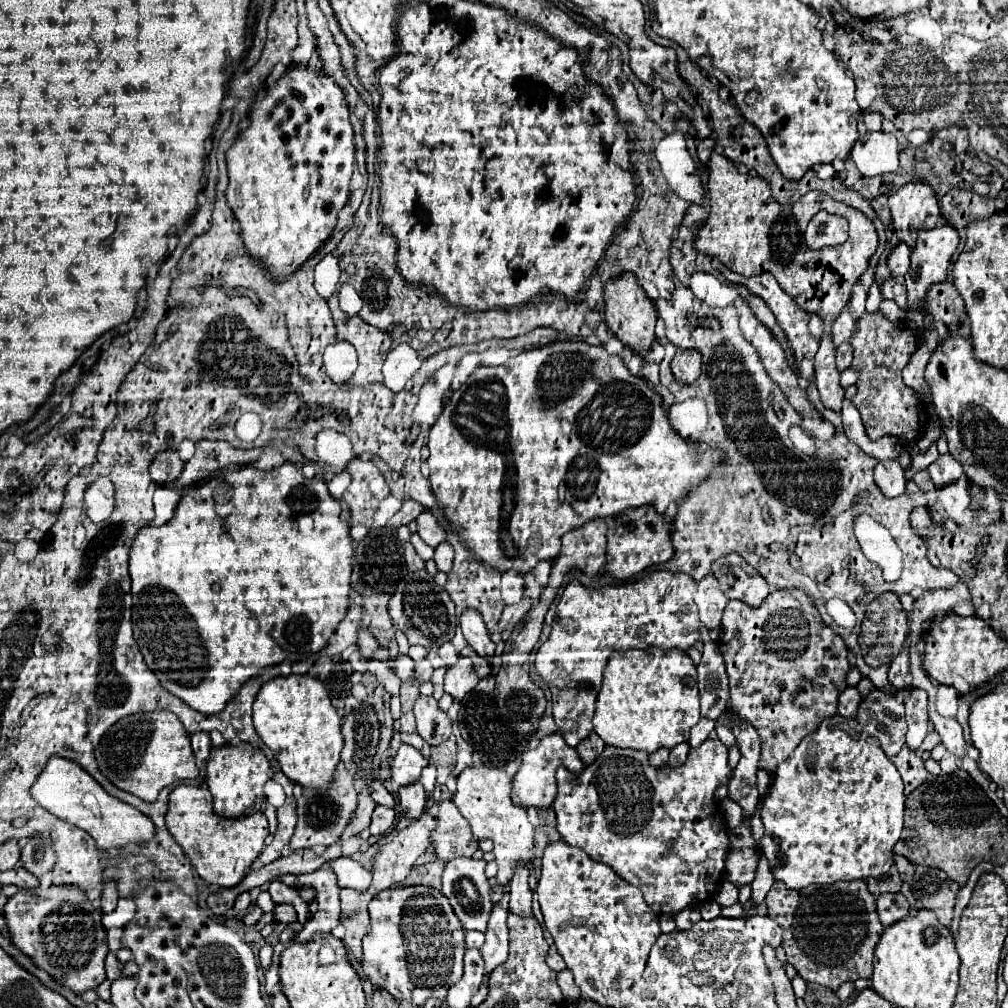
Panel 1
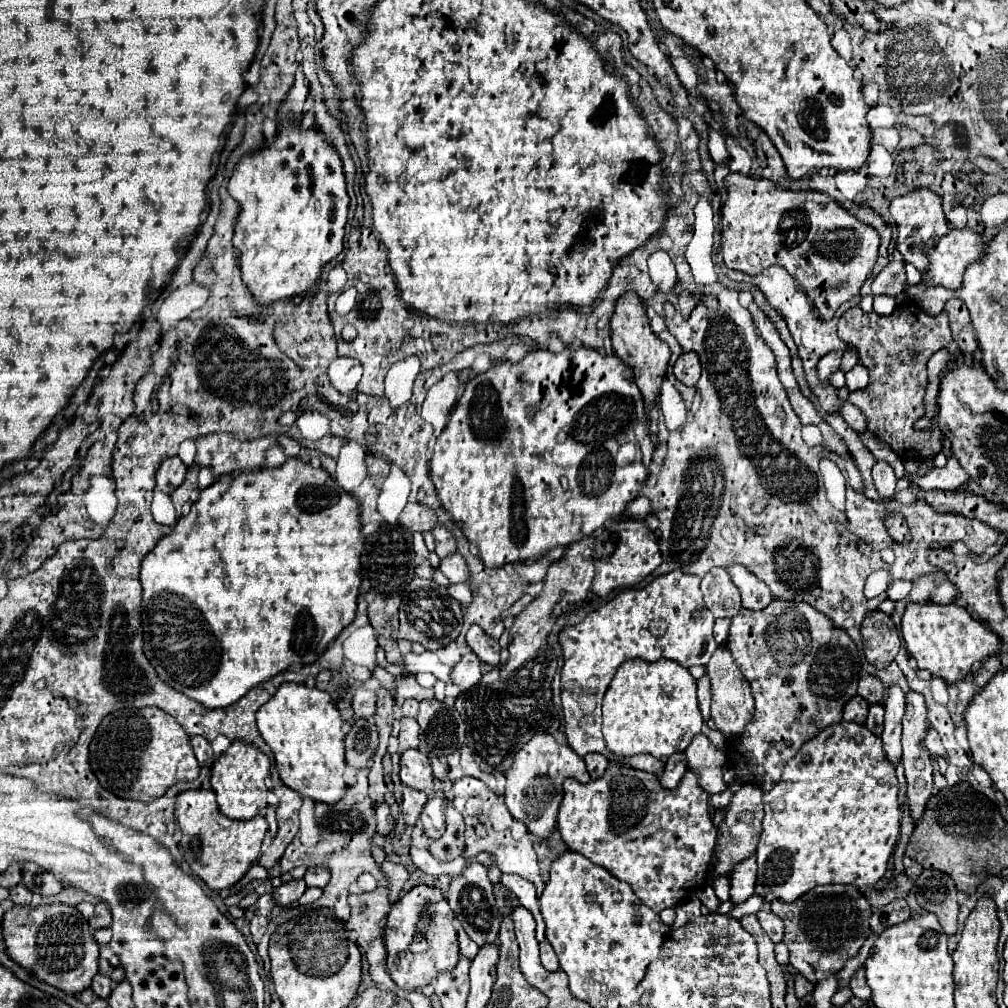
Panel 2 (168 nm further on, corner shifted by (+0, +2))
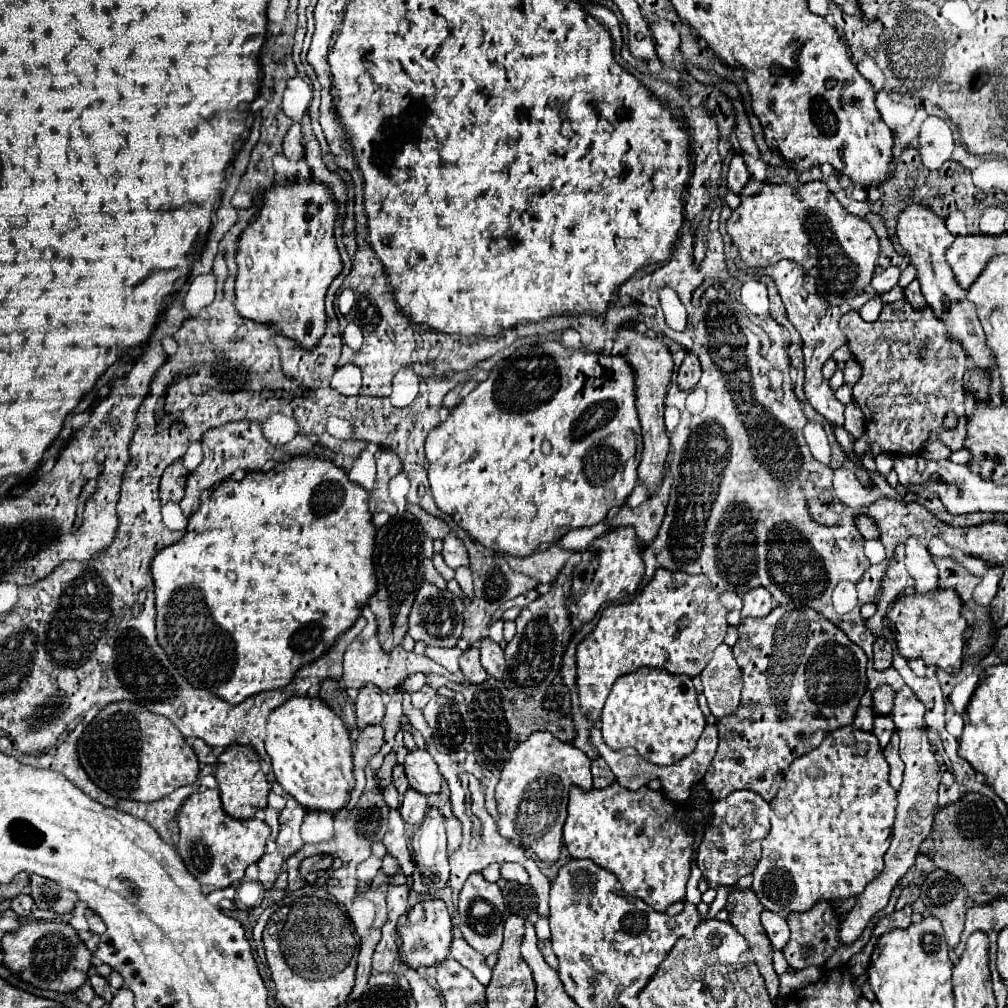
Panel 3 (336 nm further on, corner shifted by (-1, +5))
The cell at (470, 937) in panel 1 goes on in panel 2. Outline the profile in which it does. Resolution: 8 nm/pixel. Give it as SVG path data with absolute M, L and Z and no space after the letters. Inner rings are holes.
M459 929L459 951L461 951L463 957L469 957L469 959L473 959L477 955L477 951L479 951L477 943L473 943L463 929Z

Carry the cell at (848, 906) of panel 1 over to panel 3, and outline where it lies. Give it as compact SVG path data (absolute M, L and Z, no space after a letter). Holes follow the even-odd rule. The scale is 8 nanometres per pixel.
M818 902L810 912L790 914L786 920L788 920L788 926L790 926L792 934L790 934L790 942L784 948L784 958L788 960L790 968L794 968L794 970L802 970L802 968L808 968L812 964L822 966L822 962L840 944L838 928L840 928L842 916L838 916L834 912L832 902Z

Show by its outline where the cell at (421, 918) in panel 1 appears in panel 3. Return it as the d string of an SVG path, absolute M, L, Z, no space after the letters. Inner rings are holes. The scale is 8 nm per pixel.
M426 900L416 904L408 912L408 924L414 924L414 934L410 934L410 928L400 928L402 946L400 956L404 958L408 968L418 970L420 966L436 966L450 954L450 942L452 942L452 918L448 914L448 908L442 900Z

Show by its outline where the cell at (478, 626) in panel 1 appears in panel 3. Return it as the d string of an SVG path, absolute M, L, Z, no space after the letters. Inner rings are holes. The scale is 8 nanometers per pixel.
M486 638L480 644L480 654L482 654L482 666L484 666L484 670L492 678L502 680L502 674L504 674L504 652L502 652L502 648L496 642L492 642L490 638Z

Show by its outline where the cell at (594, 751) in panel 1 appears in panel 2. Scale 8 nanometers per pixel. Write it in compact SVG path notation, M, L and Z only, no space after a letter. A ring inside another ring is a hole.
M589 753L589 755L585 755L583 757L583 761L585 761L585 765L587 765L587 771L589 771L589 775L591 775L591 779L597 779L603 771L605 771L605 767L607 767L607 759L605 759L605 755L601 755L601 753Z

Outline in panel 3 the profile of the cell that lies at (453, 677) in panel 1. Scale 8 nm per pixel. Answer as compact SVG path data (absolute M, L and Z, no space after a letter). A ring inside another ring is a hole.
M468 648L460 656L460 668L470 684L482 684L488 678L488 672L480 666L480 652L478 648Z

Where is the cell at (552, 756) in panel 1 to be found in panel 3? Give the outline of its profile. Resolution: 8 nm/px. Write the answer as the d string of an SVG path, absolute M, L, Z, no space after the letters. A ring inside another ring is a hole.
M534 732L528 740L518 744L510 760L504 764L500 782L496 784L500 836L534 850L542 862L554 864L560 858L562 848L568 790L570 786L578 786L582 790L592 788L590 764L592 760L582 750L560 742L550 732Z

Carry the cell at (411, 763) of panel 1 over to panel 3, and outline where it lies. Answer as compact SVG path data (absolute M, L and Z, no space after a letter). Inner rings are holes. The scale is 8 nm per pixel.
M416 748L408 752L404 762L404 772L410 782L410 788L420 794L436 794L442 786L442 774L434 758L424 748Z

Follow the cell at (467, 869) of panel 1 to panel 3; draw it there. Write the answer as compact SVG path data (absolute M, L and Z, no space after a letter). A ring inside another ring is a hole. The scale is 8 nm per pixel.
M472 874L460 892L460 906L458 906L460 930L462 930L464 940L484 956L498 952L502 944L502 930L504 930L504 920L506 920L504 912L506 912L506 906L504 906L500 888L484 880L480 874Z

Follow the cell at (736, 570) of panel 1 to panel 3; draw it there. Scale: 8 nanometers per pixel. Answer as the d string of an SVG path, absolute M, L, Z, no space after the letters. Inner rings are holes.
M754 588L750 592L746 592L742 596L742 602L744 602L744 608L742 608L742 614L740 618L746 620L746 618L762 618L762 616L768 616L774 608L774 602L772 602L772 596L766 588Z

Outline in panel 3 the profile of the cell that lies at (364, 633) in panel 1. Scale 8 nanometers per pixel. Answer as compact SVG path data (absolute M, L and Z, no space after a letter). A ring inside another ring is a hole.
M402 692L402 708L404 708L404 714L408 716L410 724L422 734L422 738L424 738L424 740L430 740L430 738L432 738L432 732L430 732L430 726L426 724L424 716L422 716L422 710L418 710L418 708L412 706L410 694L406 694L406 692Z

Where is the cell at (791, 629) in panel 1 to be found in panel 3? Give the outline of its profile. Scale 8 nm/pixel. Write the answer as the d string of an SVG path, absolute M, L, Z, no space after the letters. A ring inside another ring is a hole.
M778 606L764 618L746 618L738 626L738 634L740 638L732 652L738 660L738 666L742 668L742 700L738 712L718 720L720 744L716 758L710 762L710 768L702 778L702 786L712 794L714 800L722 800L734 790L752 790L770 802L776 796L790 764L798 756L818 748L818 744L822 744L830 732L854 722L868 684L868 658L864 650L850 642L838 626L826 620L820 612L806 606Z

